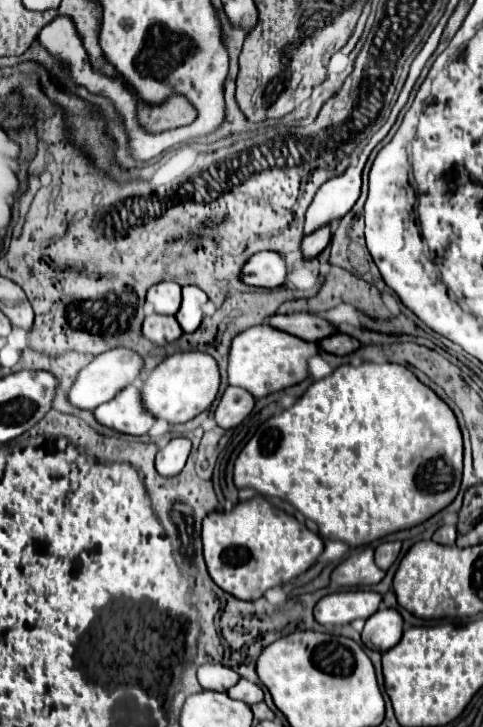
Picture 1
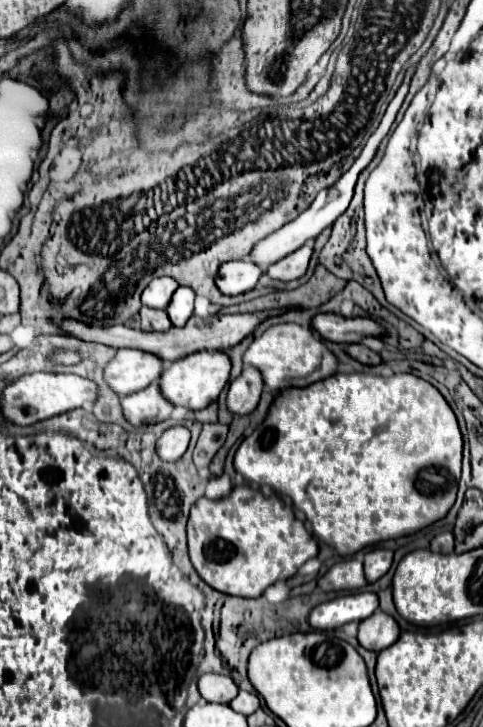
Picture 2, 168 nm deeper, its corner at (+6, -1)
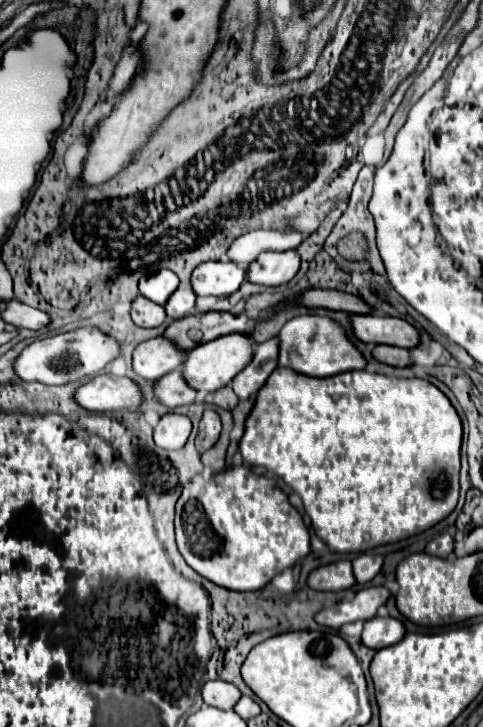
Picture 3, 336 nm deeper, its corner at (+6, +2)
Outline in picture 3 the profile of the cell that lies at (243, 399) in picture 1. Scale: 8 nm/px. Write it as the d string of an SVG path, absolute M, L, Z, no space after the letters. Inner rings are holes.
M274 340L258 344L250 364L232 380L236 396L240 400L248 400L252 394L256 394L264 386L268 376L276 370L276 364L278 364L278 344L274 344Z

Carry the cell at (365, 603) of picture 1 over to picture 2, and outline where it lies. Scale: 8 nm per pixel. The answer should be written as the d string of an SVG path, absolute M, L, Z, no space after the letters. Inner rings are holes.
M356 593L336 597L326 601L310 613L310 625L314 629L338 629L350 621L364 621L378 609L378 595L376 593Z

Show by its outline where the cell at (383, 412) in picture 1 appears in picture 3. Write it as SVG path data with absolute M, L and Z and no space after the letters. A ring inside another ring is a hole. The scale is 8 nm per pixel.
M278 368L278 384L272 384L272 398L262 398L262 412L250 414L246 430L240 440L240 454L246 464L264 466L268 472L278 474L304 502L306 514L312 520L314 532L336 552L364 552L382 544L398 542L424 532L444 520L458 502L458 472L460 472L460 444L462 424L450 404L450 400L428 380L420 378L388 378L382 374L370 374L366 370L342 372L332 378L310 378L298 376L290 368Z

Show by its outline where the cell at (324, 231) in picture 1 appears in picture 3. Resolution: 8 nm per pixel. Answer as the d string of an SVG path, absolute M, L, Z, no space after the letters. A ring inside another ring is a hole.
M296 250L264 252L250 264L248 280L264 286L288 284L300 270L300 254Z

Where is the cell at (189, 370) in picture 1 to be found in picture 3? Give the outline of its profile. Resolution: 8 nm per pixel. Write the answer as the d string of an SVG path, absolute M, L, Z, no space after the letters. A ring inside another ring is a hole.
M238 334L222 336L218 340L198 344L198 348L190 350L184 360L182 376L186 384L196 392L204 392L204 394L216 392L224 388L228 382L232 382L232 378L250 362L250 356L252 356L252 340L248 336L238 336Z

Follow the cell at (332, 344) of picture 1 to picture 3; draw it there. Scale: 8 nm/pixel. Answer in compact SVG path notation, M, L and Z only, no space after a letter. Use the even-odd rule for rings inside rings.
M374 346L372 350L372 356L382 362L382 364L388 364L388 366L408 366L410 364L410 356L408 356L408 350L404 348L398 348L398 346Z

